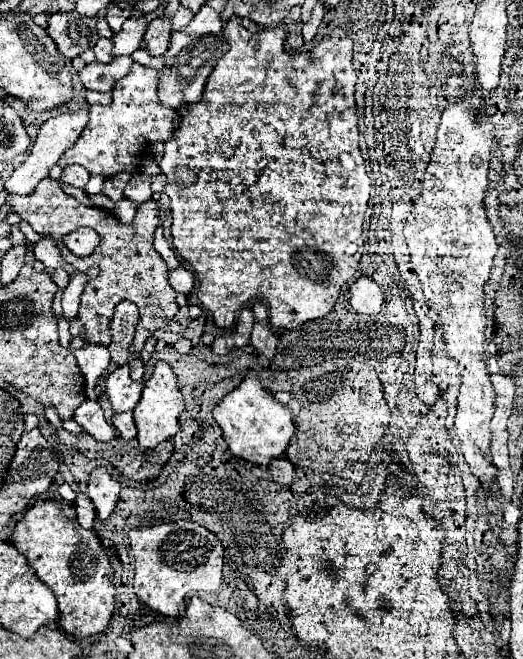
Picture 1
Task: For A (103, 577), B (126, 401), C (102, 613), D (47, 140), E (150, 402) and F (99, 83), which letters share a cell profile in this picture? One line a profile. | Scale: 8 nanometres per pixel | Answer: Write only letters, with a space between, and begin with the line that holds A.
A C
B
D
E
F

